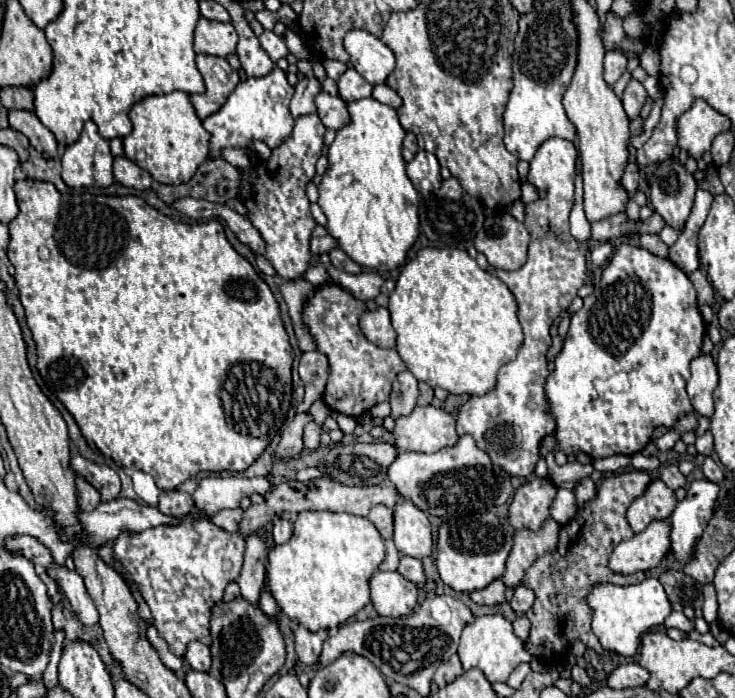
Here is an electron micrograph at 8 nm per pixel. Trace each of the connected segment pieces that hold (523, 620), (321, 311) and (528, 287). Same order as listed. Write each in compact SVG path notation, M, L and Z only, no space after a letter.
M518 616L518 618L514 620L514 632L516 632L516 636L518 636L522 642L526 642L526 640L528 640L528 634L530 634L530 620L528 620L526 616Z
M324 284L316 290L312 300L304 308L304 324L308 326L318 352L330 360L330 376L324 392L324 402L330 410L346 416L362 416L374 404L388 400L390 384L398 372L406 370L406 364L396 350L380 348L372 344L360 330L360 316L366 312L366 304L356 300L338 284Z
M564 138L546 140L530 162L528 180L544 190L546 196L525 206L525 227L532 242L528 250L528 260L518 272L494 270L482 254L476 262L488 268L494 276L500 276L504 284L516 296L520 308L520 324L524 330L524 344L516 360L504 364L498 372L498 386L486 396L472 396L458 410L456 430L458 434L470 434L480 450L484 450L492 462L504 468L510 476L530 476L540 458L538 444L542 436L554 432L554 420L548 416L548 404L544 398L544 380L548 378L548 348L552 344L550 326L554 318L566 312L576 298L580 286L588 278L586 256L590 250L588 240L578 242L570 234L568 216L574 206L574 176L576 176L578 152L572 142Z

